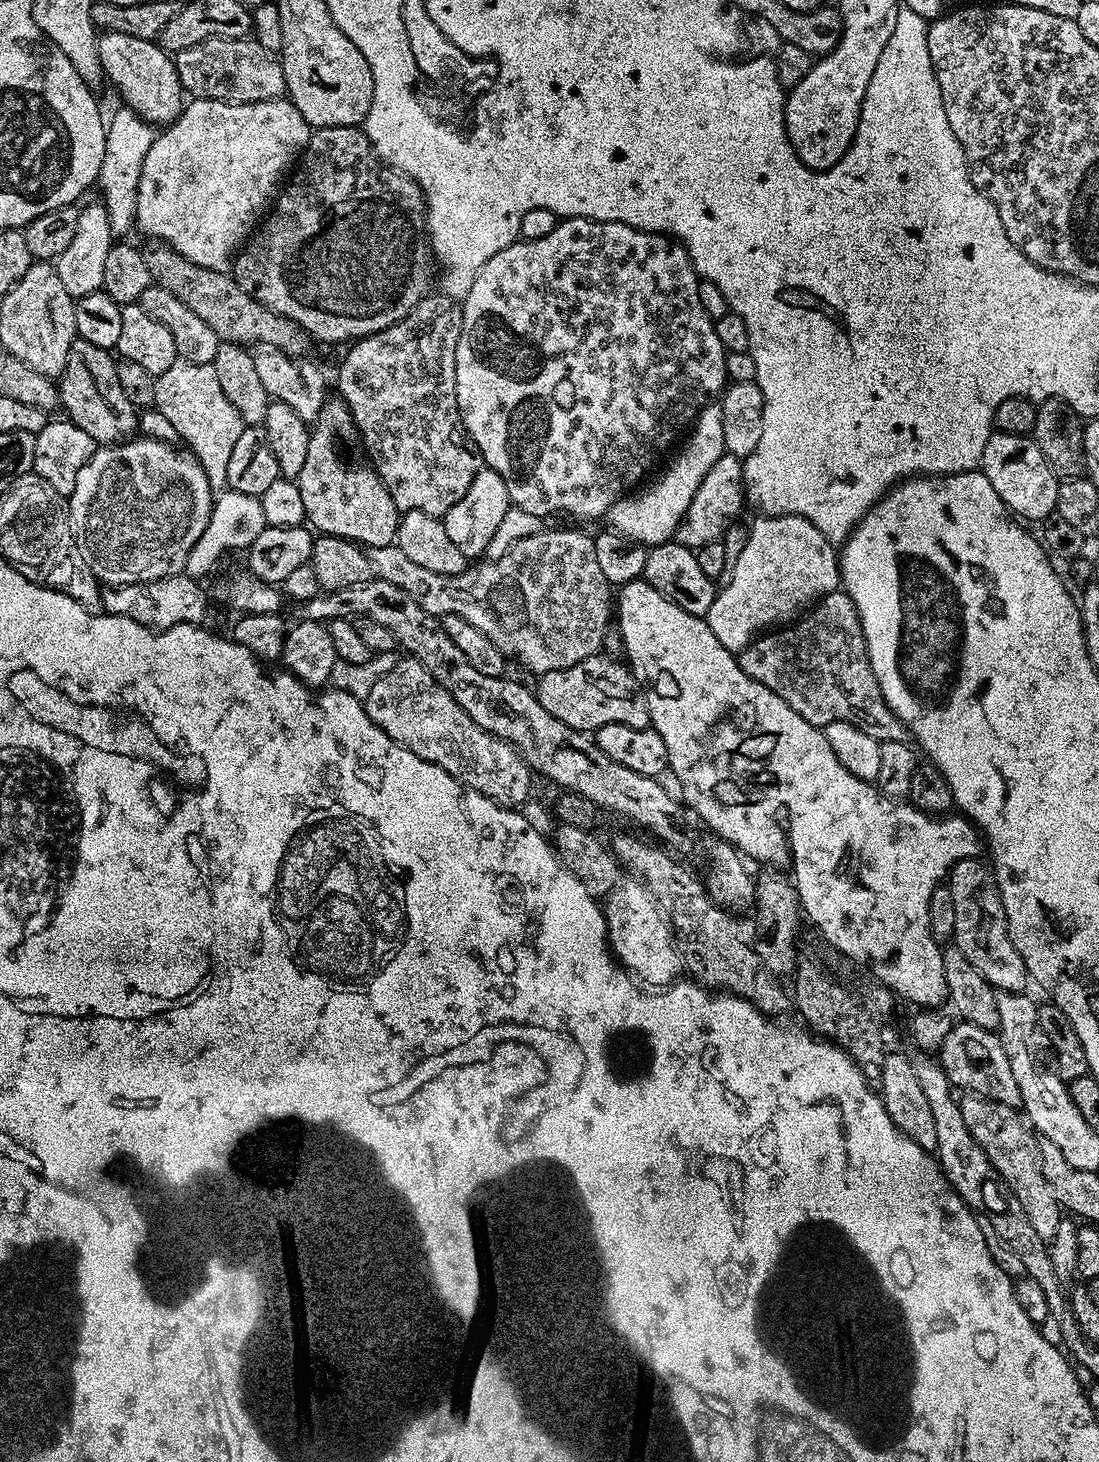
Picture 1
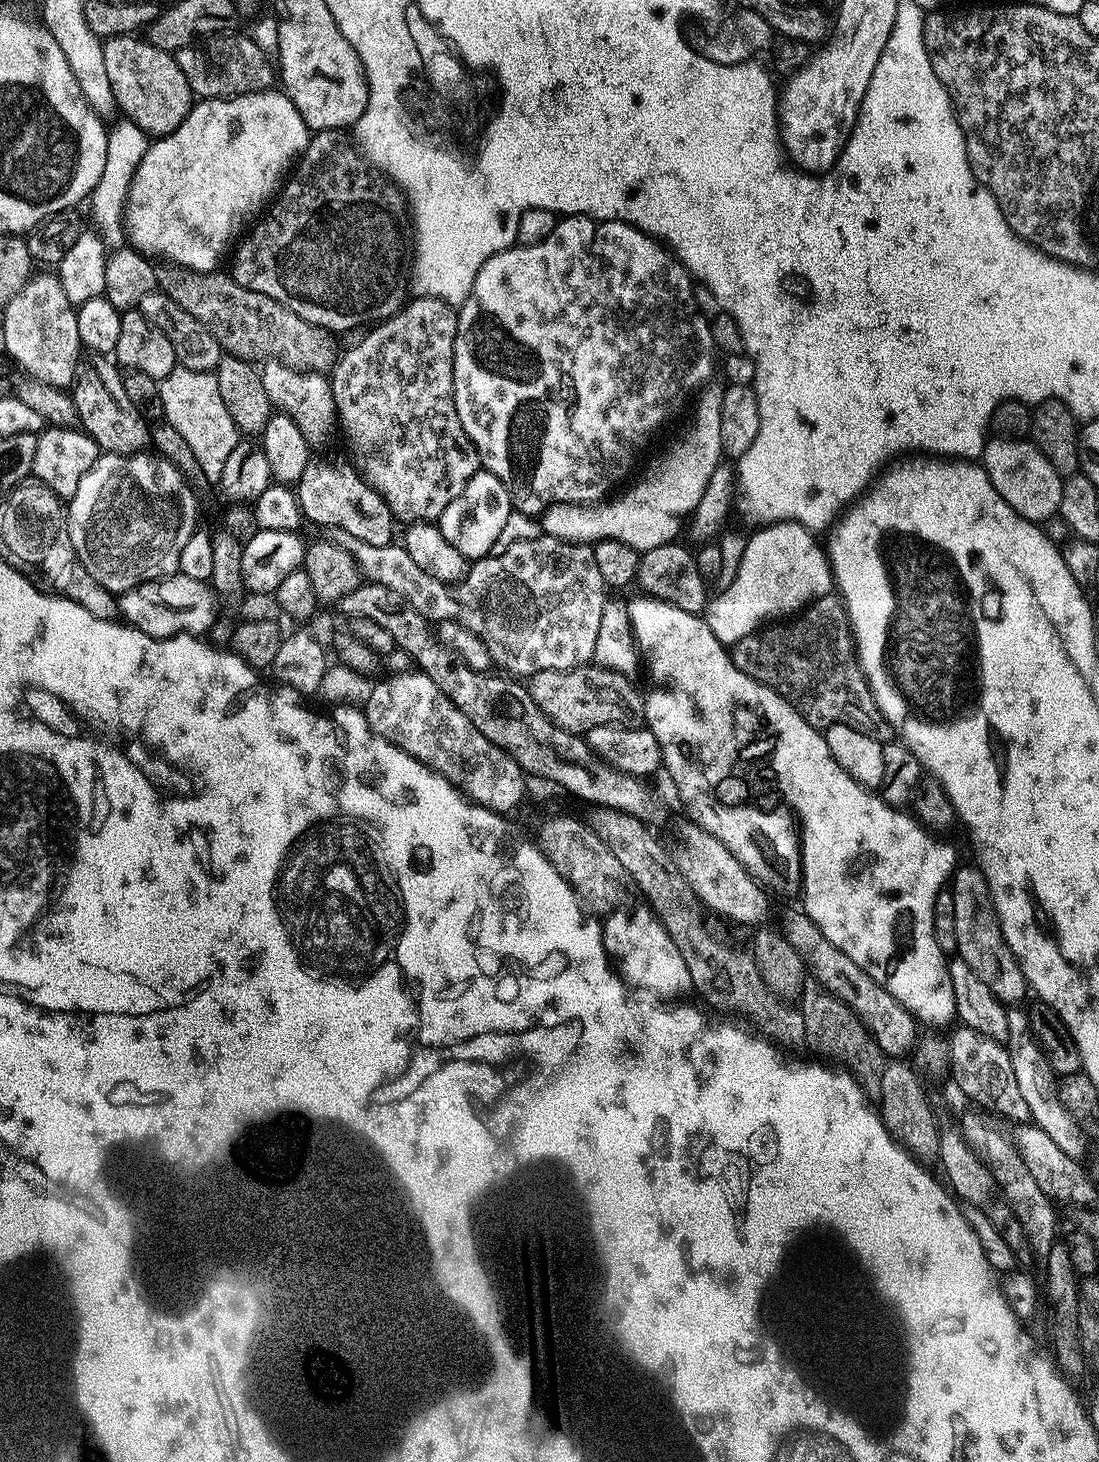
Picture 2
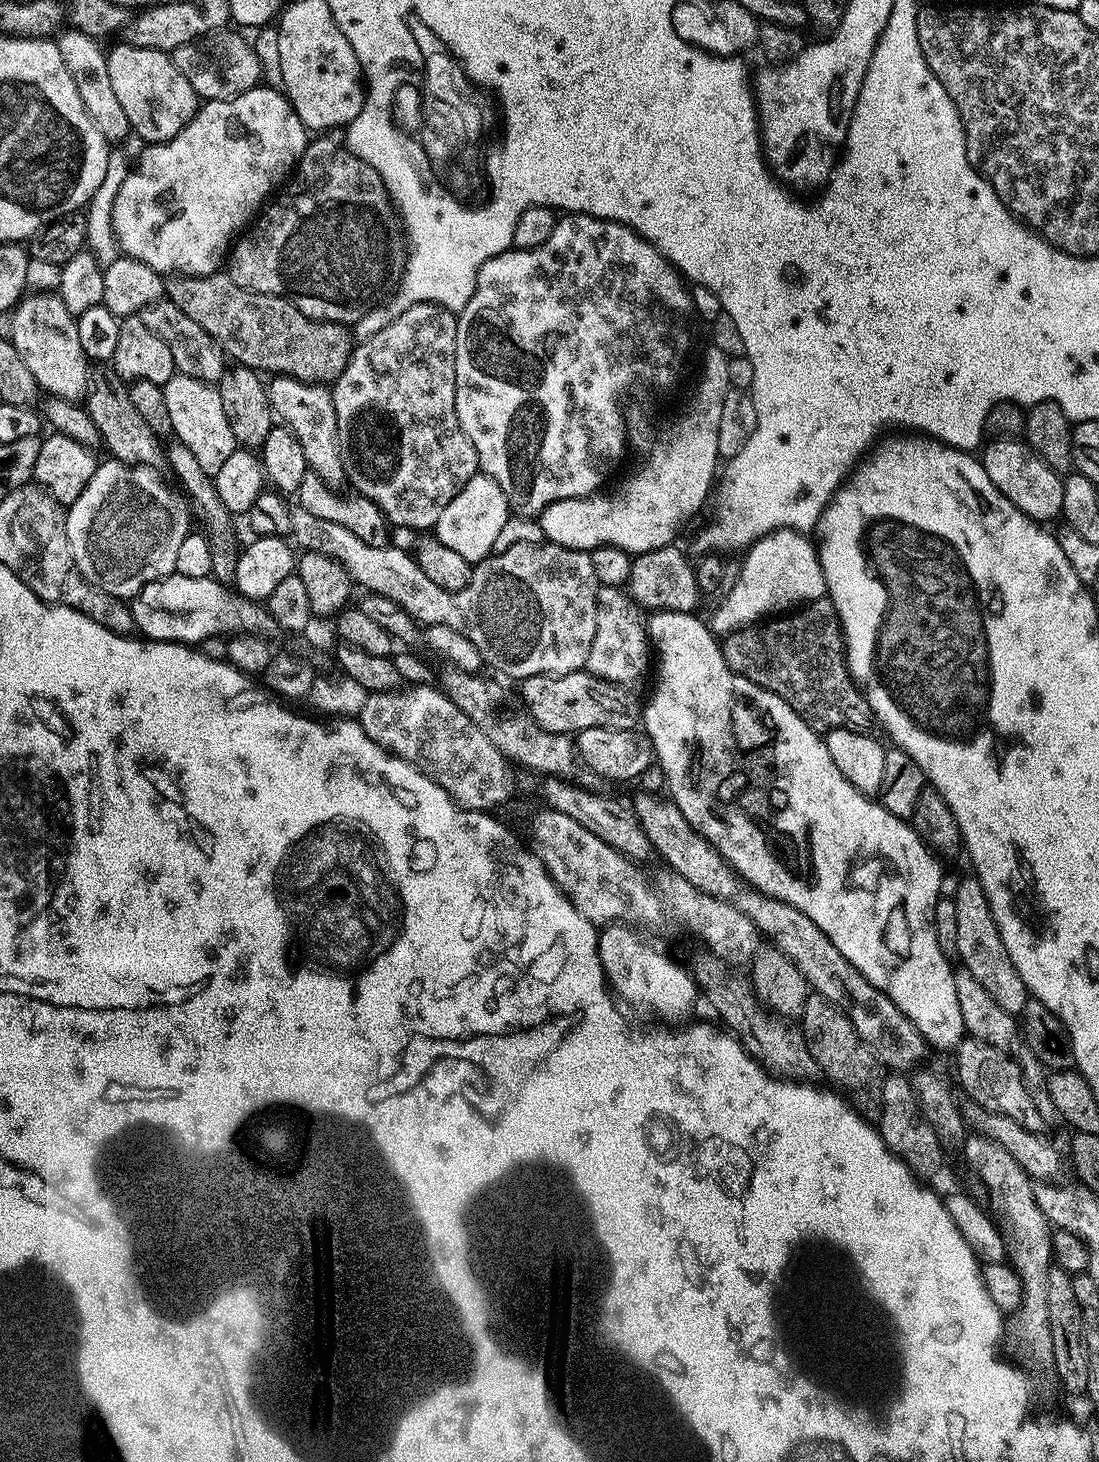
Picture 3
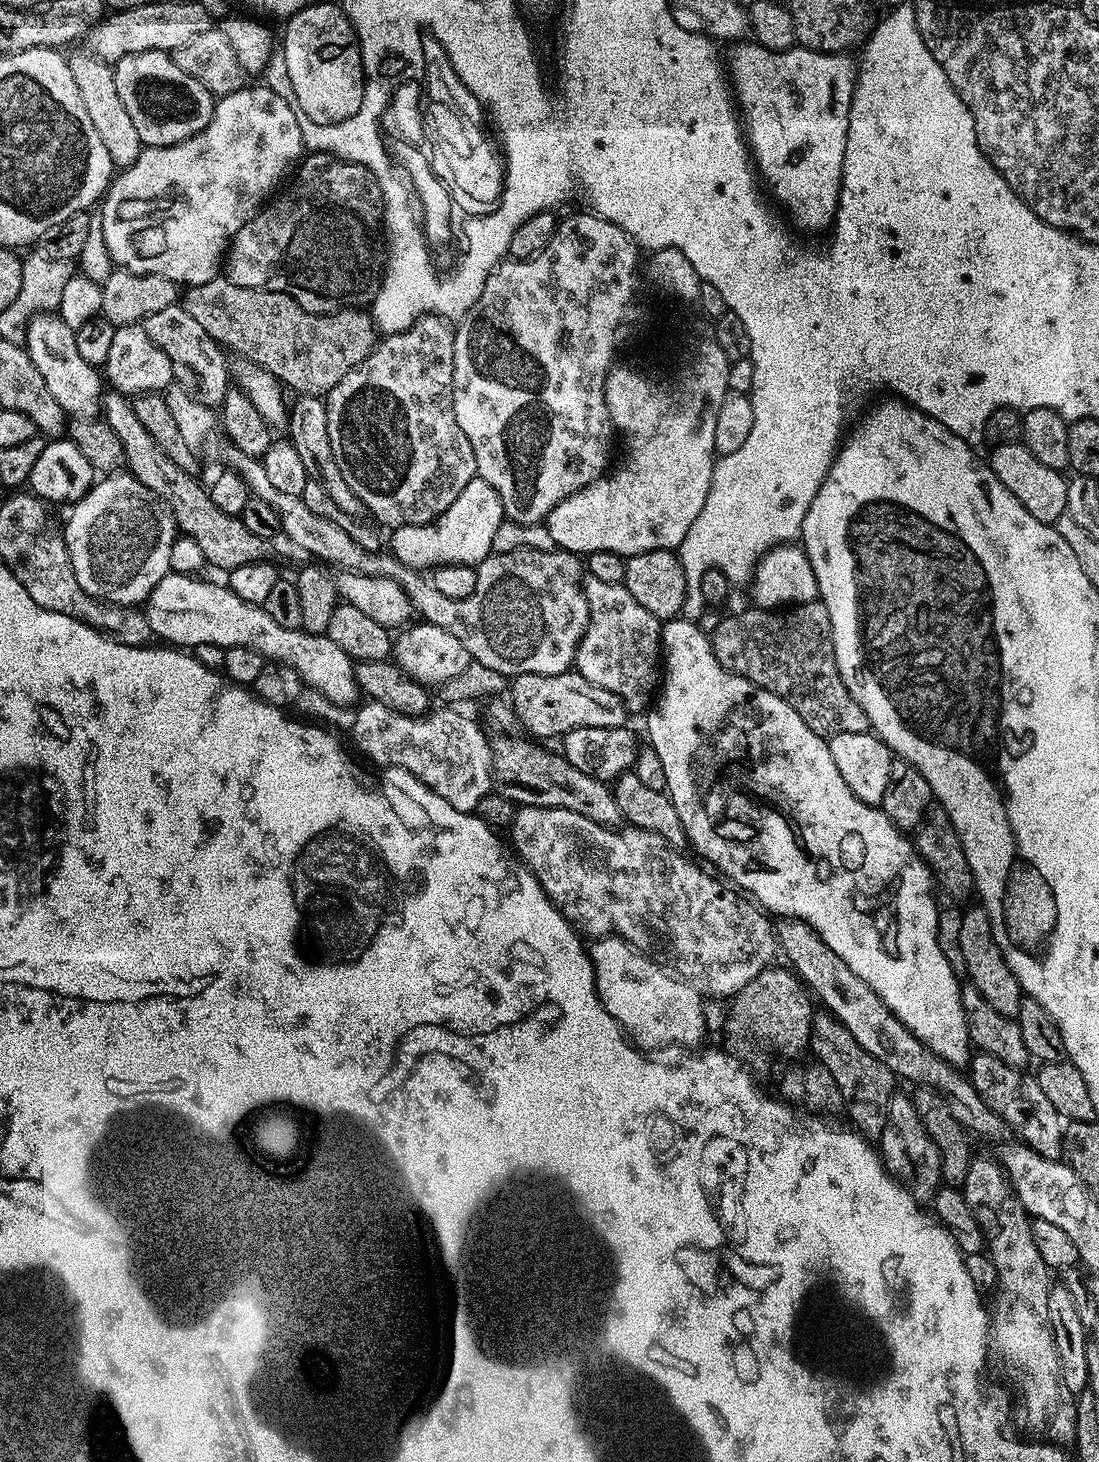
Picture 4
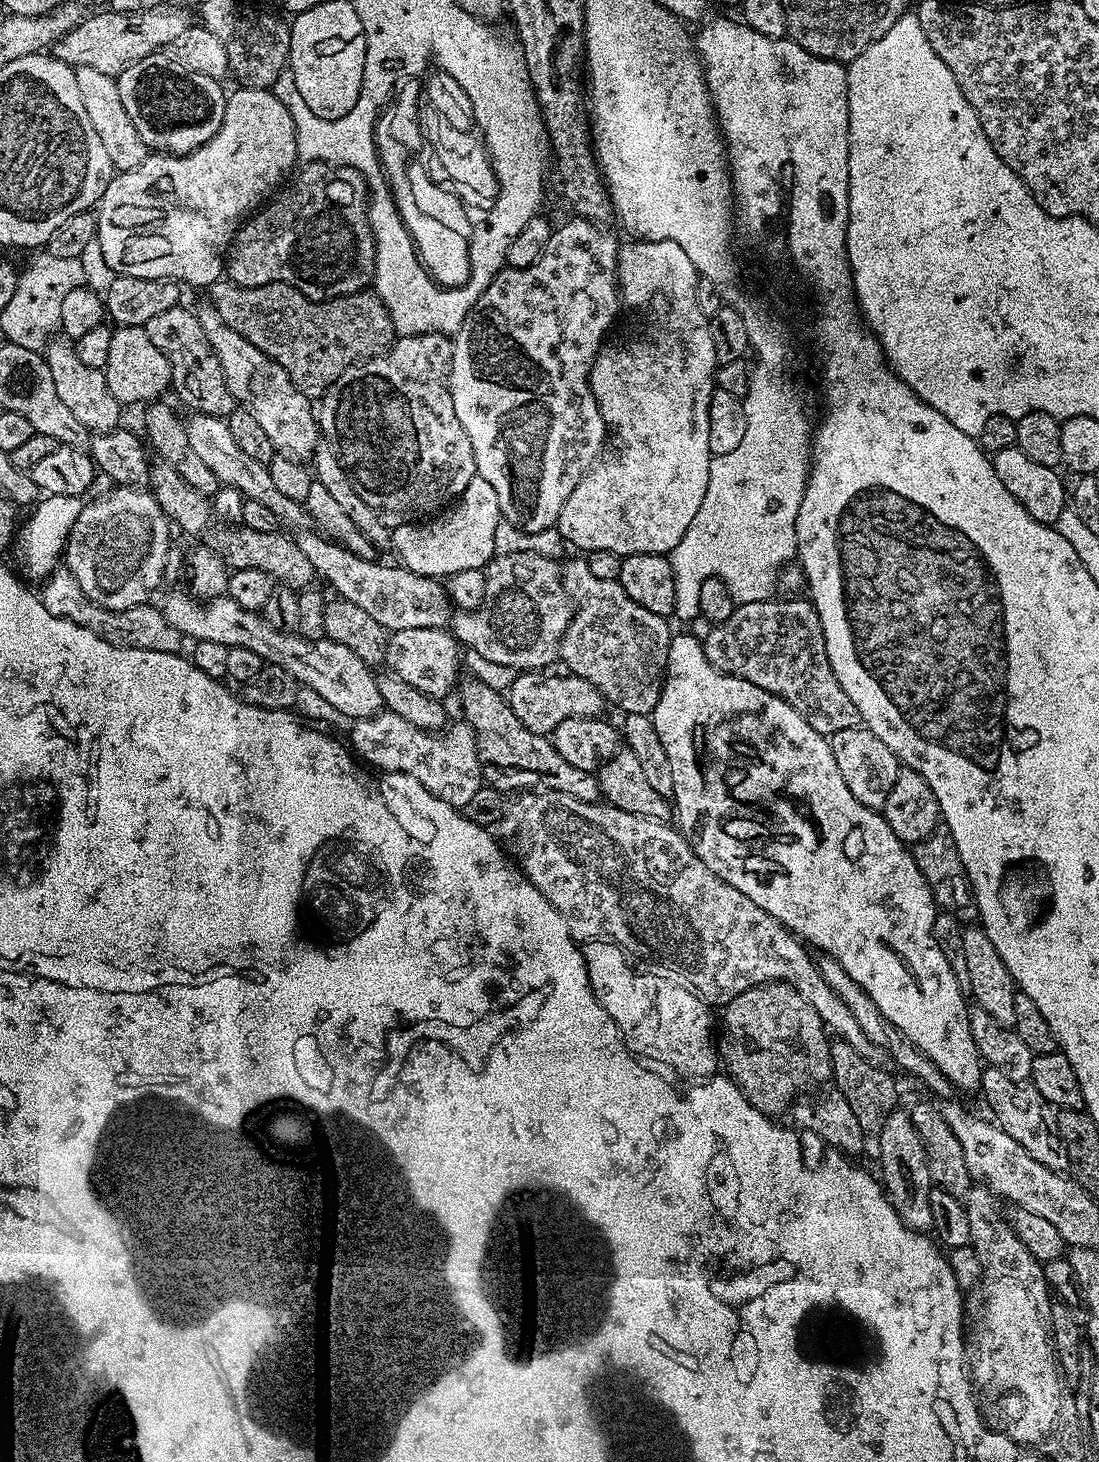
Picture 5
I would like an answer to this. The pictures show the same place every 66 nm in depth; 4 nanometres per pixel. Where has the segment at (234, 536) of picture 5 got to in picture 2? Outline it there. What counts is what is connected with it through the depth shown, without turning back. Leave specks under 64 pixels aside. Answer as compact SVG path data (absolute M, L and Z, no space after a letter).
M91 366L85 367L76 378L70 392L80 415L79 425L91 436L101 453L113 452L119 456L135 456L143 453L150 444L150 424L144 421L145 414L134 402L130 402L126 390L122 390L122 404L108 390L100 375L94 374Z

